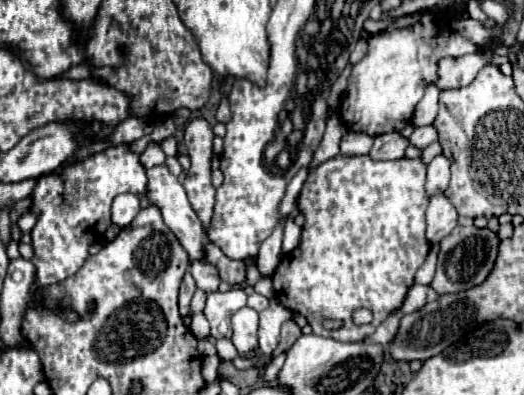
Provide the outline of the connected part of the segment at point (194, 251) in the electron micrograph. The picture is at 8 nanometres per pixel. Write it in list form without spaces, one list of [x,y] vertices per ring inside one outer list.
[[[165,164],[149,168],[145,174],[147,174],[147,188],[145,188],[147,204],[155,206],[161,212],[163,222],[179,238],[183,248],[189,252],[189,258],[191,260],[203,260],[203,244],[207,242],[207,234],[203,232],[203,226],[199,224],[199,218],[195,216],[195,212],[193,212],[193,208],[191,208],[191,204],[187,200],[185,188],[179,184],[177,176],[173,176]]]

